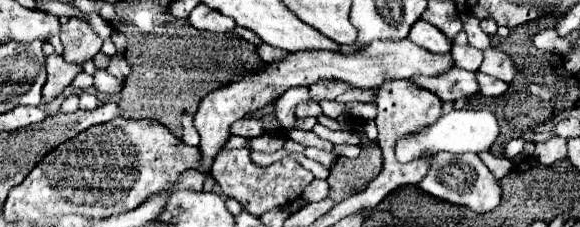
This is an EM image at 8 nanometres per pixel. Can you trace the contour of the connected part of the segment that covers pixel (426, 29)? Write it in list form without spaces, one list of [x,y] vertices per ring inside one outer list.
[[[419,19],[419,21],[411,27],[409,39],[411,39],[415,45],[427,49],[429,53],[449,53],[449,49],[451,49],[449,39],[445,39],[445,35],[443,35],[437,27],[429,25],[429,23],[423,21],[423,19]]]

